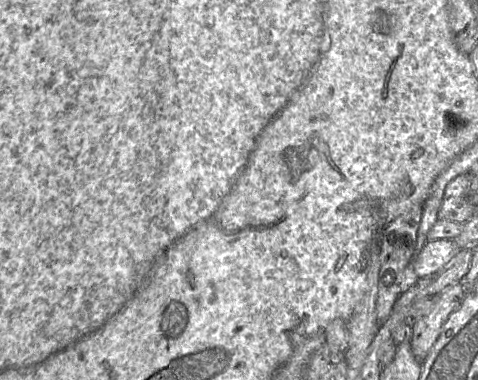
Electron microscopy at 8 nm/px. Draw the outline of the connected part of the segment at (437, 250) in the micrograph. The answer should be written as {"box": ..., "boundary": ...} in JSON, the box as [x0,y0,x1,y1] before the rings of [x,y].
{"box":[413,239,460,279],"boundary":[[[454,239],[428,241],[414,256],[413,269],[420,279],[430,276],[441,270],[460,250]]]}

